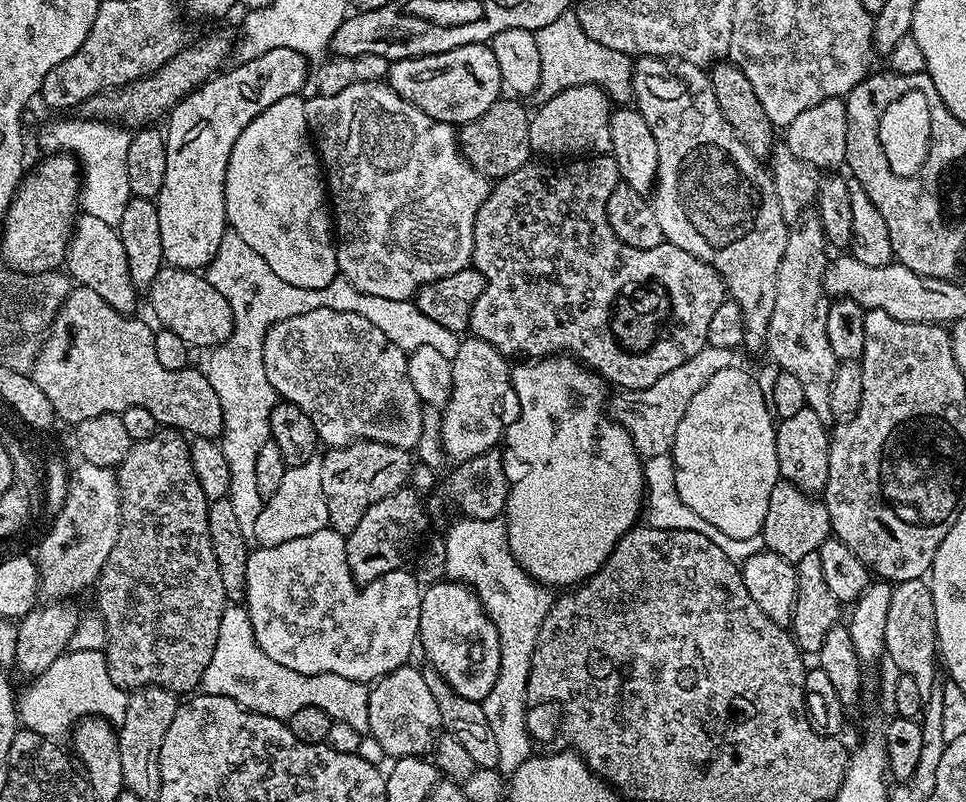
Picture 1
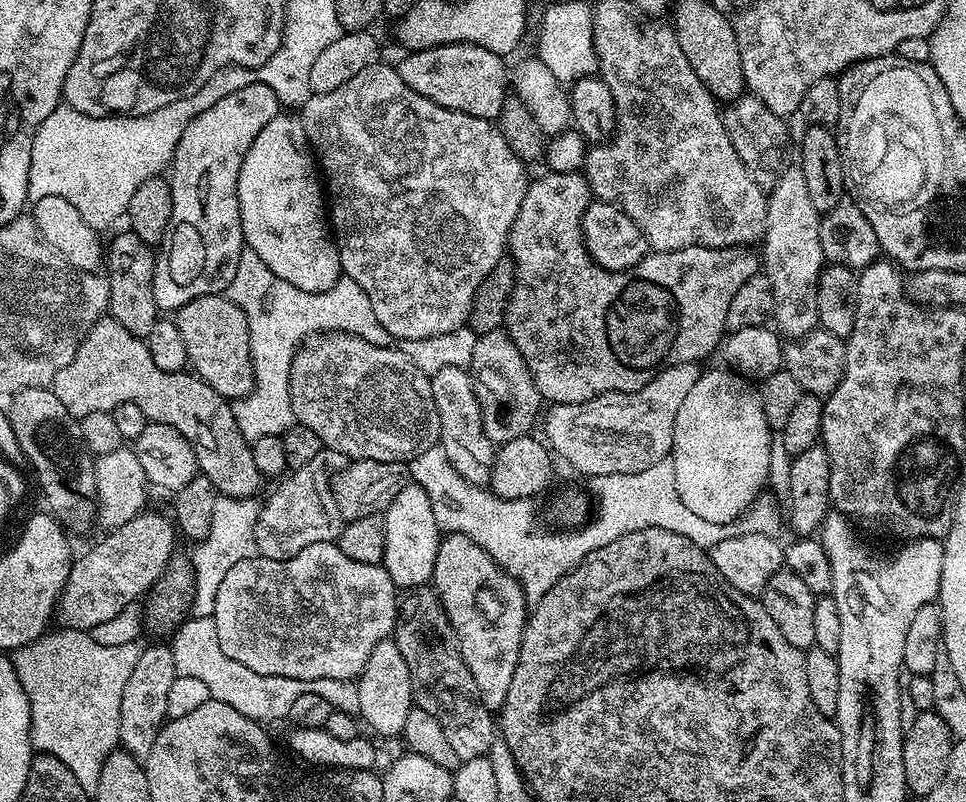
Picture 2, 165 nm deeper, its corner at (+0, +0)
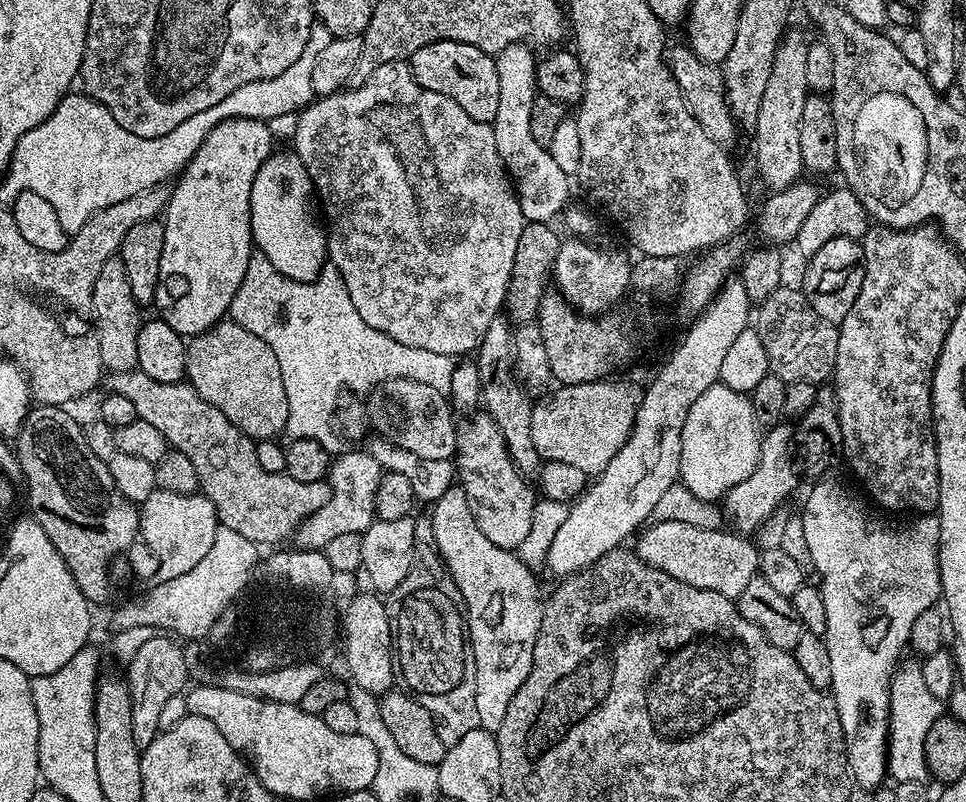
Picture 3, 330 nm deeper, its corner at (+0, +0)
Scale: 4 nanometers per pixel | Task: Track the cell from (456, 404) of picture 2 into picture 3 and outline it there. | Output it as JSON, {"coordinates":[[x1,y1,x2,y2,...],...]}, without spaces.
{"coordinates":[[481,416,469,428,459,429,454,472,458,477,458,487,466,494,470,514,474,514,474,522,478,522,478,530,482,530,494,546,519,549,526,534,530,534,534,499,531,490,524,485,520,470,509,458,501,431,488,417]]}

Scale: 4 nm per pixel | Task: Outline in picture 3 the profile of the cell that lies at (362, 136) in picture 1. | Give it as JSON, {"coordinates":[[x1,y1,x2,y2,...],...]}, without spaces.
{"coordinates":[[402,60,378,66,378,70,371,72,366,82,313,99,295,120,294,150,299,153,310,174,323,215,326,217,328,260,331,267,340,271,358,314,362,314,364,321,374,326,374,330,394,338,394,342,402,342,402,346,434,350,434,354,446,354,453,358,467,357,464,356,467,352,475,353,486,334,486,326,490,326,490,322,497,319,505,307,514,254,518,250,518,238,522,238,526,223,513,181,505,171,495,146,493,125,470,118,470,114,466,114,466,110,462,110,458,102,446,98,446,94,434,94,434,90,426,90,414,78,411,63]]}

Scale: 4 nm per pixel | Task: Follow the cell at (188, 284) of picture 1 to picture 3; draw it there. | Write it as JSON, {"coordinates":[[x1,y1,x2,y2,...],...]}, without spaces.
{"coordinates":[[225,318,219,324,213,324,204,332,199,332,197,336,191,337,187,341,186,347,188,349,187,383,192,384,194,390,198,390,198,394,202,394,202,398,206,398,206,402,210,402,210,406,218,406,218,410,222,410,222,414,226,414,226,418,230,418,230,422,234,422,234,426,238,426,238,430,242,430,255,441,276,440,283,433,288,417,288,407,286,406,286,386,282,386,282,370,278,370,278,358,274,358,274,350,270,350,270,346,266,346,266,342,262,342,262,338,258,338,258,334,250,334,250,330,234,323,230,318]]}

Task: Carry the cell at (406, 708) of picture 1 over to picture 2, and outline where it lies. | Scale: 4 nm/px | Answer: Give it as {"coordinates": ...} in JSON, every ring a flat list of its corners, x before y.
{"coordinates":[[395,639,378,642,378,646,370,650,370,658,355,686,358,690,359,719,365,725,368,723,380,736,399,737,406,726,406,714,410,714,414,701,410,670,406,670,406,661,402,659,402,650,398,650]]}

